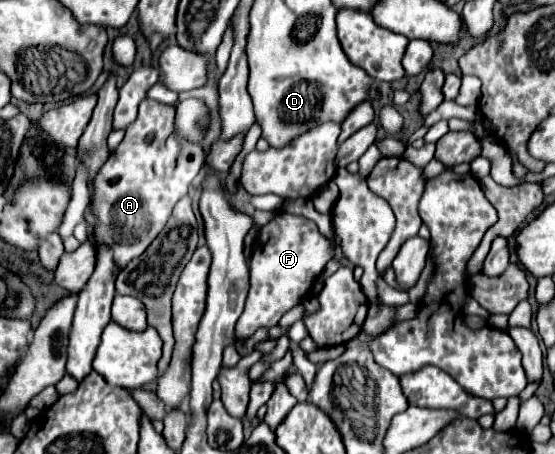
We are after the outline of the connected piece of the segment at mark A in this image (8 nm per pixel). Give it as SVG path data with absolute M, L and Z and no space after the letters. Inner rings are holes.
M145 98L139 104L139 114L135 124L127 128L125 138L115 152L109 154L107 162L93 176L93 210L97 210L97 240L109 244L113 250L113 262L119 272L137 256L141 256L155 236L165 228L173 206L179 198L187 194L189 184L203 168L203 152L189 140L179 144L179 156L173 170L157 176L153 170L155 156L159 148L165 146L165 140L175 136L175 108L161 104L157 100Z

